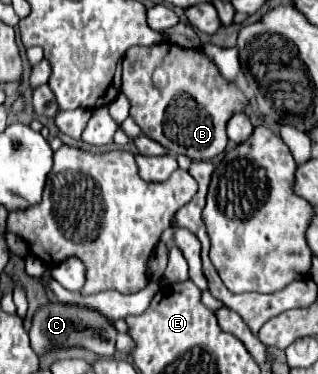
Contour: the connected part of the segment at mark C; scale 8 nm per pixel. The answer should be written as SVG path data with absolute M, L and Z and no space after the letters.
M48 302L40 306L32 316L30 326L30 344L38 356L46 356L46 352L58 348L86 348L100 358L114 358L116 352L116 328L114 324L100 314L98 310L84 308L78 304L62 304L62 302Z

